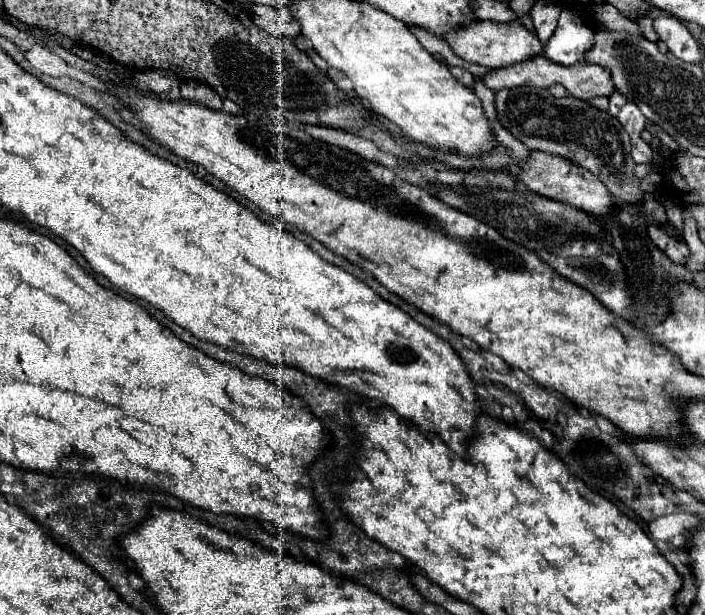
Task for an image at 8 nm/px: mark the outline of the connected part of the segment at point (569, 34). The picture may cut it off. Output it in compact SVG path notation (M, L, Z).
M562 10L558 28L554 36L544 46L544 56L552 62L560 62L564 66L576 64L584 60L586 50L592 48L594 26L588 22L588 16L578 10Z

